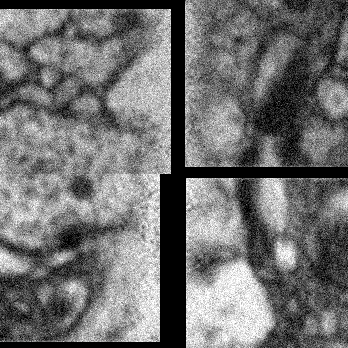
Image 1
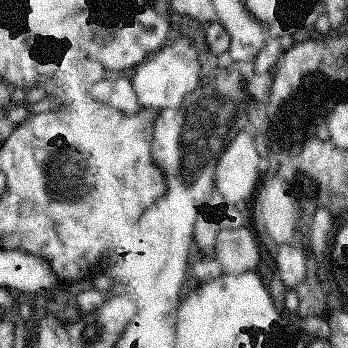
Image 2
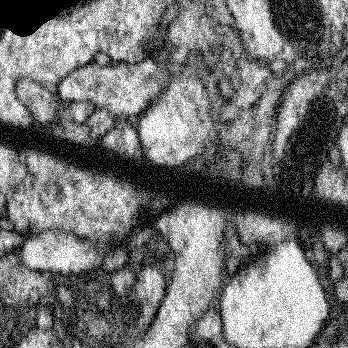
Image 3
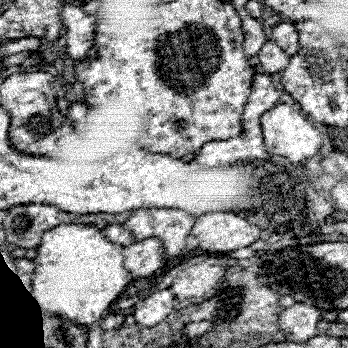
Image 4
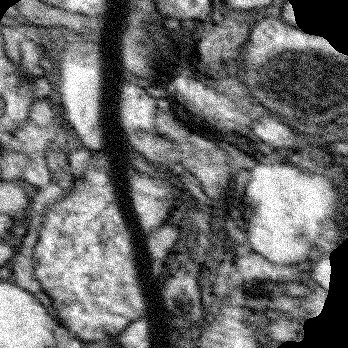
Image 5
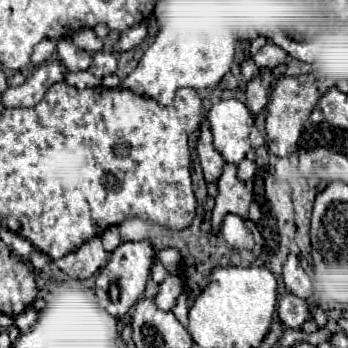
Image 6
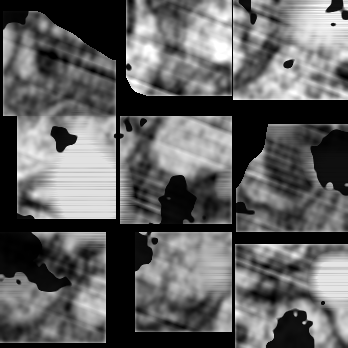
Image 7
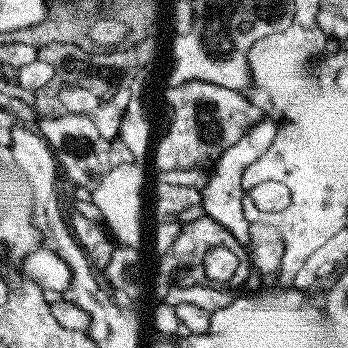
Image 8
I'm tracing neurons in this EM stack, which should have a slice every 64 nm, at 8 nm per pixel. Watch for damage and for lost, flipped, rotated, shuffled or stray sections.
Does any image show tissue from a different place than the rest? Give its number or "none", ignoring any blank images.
8

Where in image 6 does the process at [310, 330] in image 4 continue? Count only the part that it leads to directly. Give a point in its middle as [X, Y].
[346, 112]

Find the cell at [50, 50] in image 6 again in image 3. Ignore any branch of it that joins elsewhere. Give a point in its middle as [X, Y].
[43, 106]

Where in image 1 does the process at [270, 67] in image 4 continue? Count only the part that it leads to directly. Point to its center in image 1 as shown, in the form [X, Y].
[69, 89]

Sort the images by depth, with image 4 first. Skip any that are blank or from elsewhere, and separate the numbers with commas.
4, 2, 3, 1, 5, 7, 6

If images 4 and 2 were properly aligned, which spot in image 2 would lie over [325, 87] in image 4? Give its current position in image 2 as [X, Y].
[129, 34]

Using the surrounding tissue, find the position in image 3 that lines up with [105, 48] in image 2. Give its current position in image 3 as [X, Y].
[109, 99]

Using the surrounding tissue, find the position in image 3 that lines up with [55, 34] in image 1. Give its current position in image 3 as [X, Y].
[85, 67]

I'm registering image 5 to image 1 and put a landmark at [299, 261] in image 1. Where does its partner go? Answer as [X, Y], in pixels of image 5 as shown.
[285, 123]

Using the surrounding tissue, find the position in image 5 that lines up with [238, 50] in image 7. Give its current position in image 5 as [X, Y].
[128, 120]

